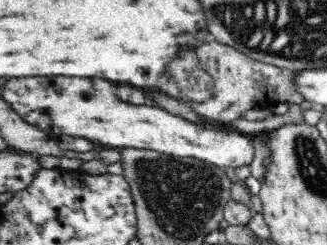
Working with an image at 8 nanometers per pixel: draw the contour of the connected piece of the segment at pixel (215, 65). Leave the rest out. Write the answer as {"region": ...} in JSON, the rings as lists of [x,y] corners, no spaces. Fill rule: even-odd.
{"region":[[[206,42],[207,45],[198,45],[196,54],[198,61],[213,77],[214,94],[211,99],[203,103],[190,103],[190,106],[203,117],[215,119],[215,121],[231,121],[241,119],[243,111],[249,111],[260,107],[270,109],[274,103],[293,101],[297,104],[304,100],[304,97],[293,88],[293,72],[283,69],[270,63],[263,63],[221,43]]]}

